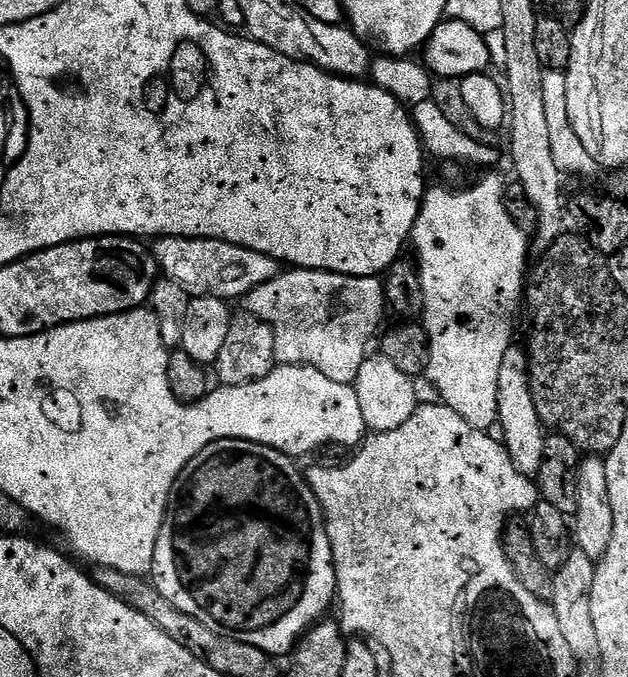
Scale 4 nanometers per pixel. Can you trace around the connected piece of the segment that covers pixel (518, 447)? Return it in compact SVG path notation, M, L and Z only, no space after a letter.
M509 348L506 358L502 358L502 374L498 374L498 416L505 434L503 445L514 466L524 476L535 477L542 466L546 429L534 406L534 394L528 381L527 351L520 349L519 352L518 348Z

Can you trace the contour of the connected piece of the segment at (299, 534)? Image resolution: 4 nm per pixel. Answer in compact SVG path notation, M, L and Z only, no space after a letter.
M216 440L206 446L178 474L168 499L168 509L162 522L162 530L158 534L158 542L154 546L154 562L150 573L150 582L182 614L190 614L190 618L198 618L202 626L210 626L223 636L234 638L238 642L246 642L250 646L258 646L258 650L268 653L273 658L283 657L291 653L297 640L312 627L329 615L328 607L333 607L337 599L336 567L332 557L332 543L328 537L328 525L324 523L324 509L312 493L305 473L296 469L297 461L293 457L282 454L270 446L262 446L249 440Z

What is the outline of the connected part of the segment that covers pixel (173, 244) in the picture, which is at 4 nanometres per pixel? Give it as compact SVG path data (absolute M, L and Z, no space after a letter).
M164 234L151 245L150 251L163 279L173 280L189 297L216 296L219 300L233 302L239 296L240 299L247 297L250 290L272 280L282 271L280 261L258 254L258 250L246 250L221 240L187 240L185 236Z

